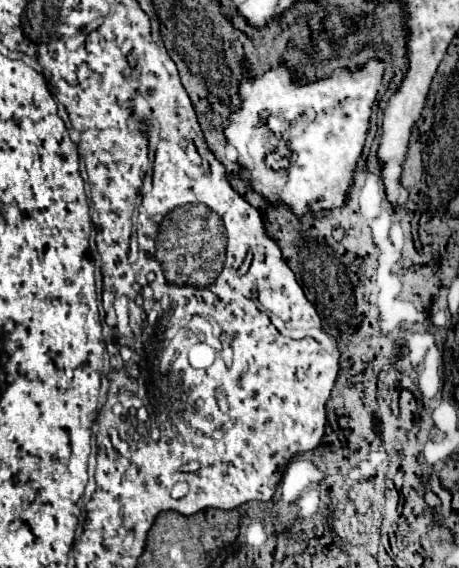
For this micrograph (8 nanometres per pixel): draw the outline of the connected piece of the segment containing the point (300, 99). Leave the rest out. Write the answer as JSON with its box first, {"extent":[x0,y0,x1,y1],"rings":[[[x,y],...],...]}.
{"extent":[226,60,384,216],"rings":[[[368,60],[368,64],[356,72],[336,70],[330,78],[296,86],[288,66],[280,64],[260,78],[242,82],[240,110],[230,116],[230,124],[226,126],[226,138],[232,146],[236,146],[238,162],[244,168],[242,178],[246,178],[250,186],[268,202],[282,200],[298,216],[302,216],[306,210],[318,212],[342,206],[344,194],[352,184],[354,166],[362,154],[370,108],[376,100],[382,72],[384,62]]]}

